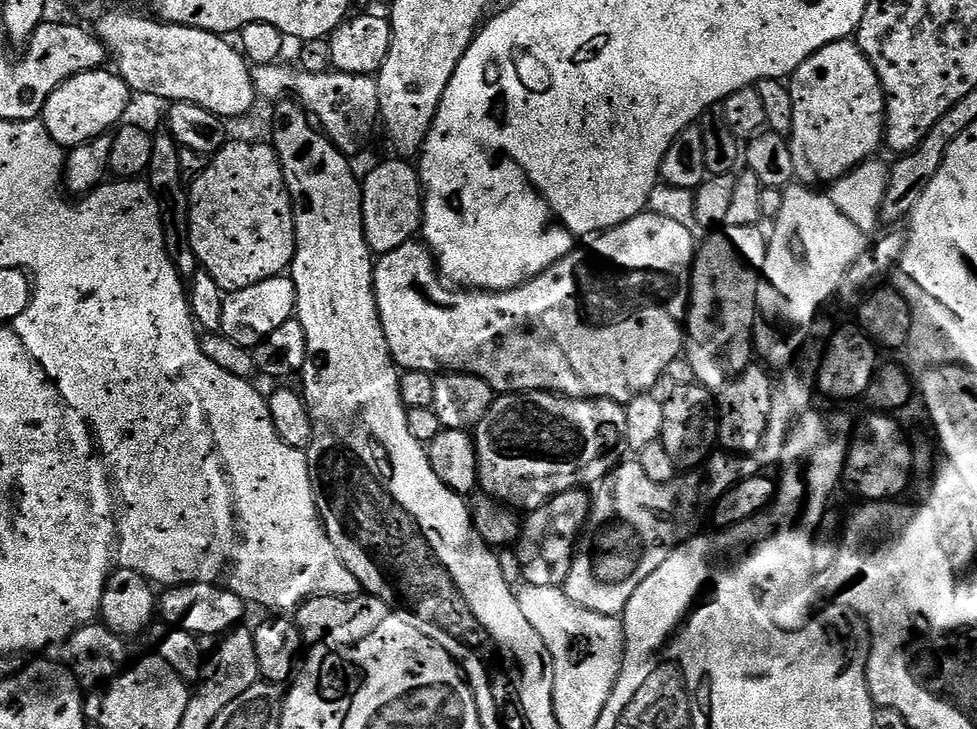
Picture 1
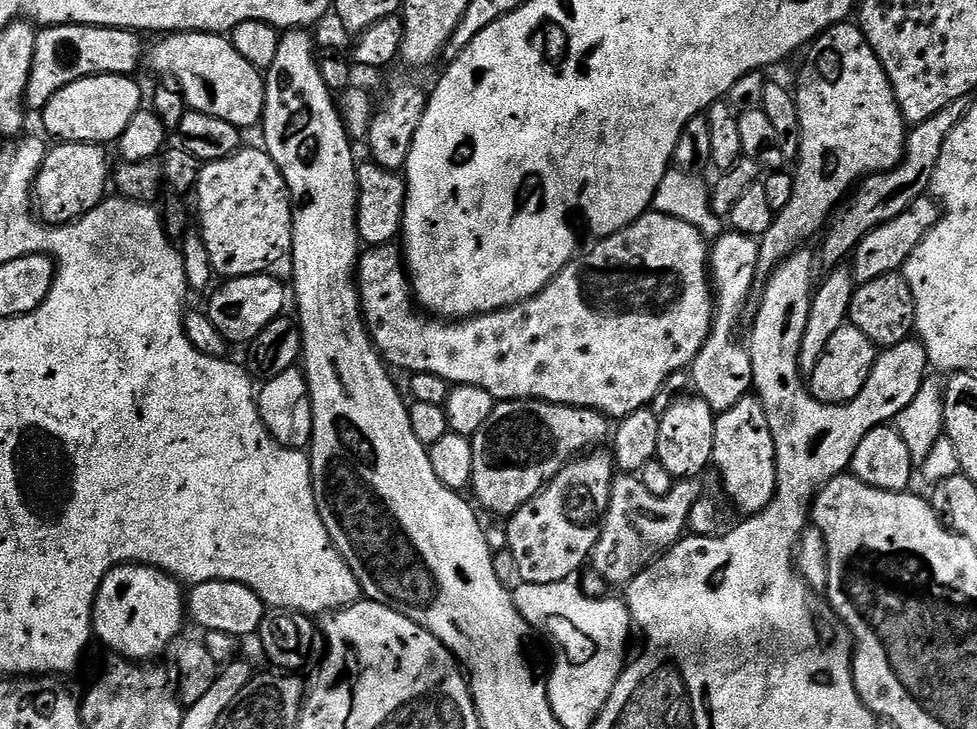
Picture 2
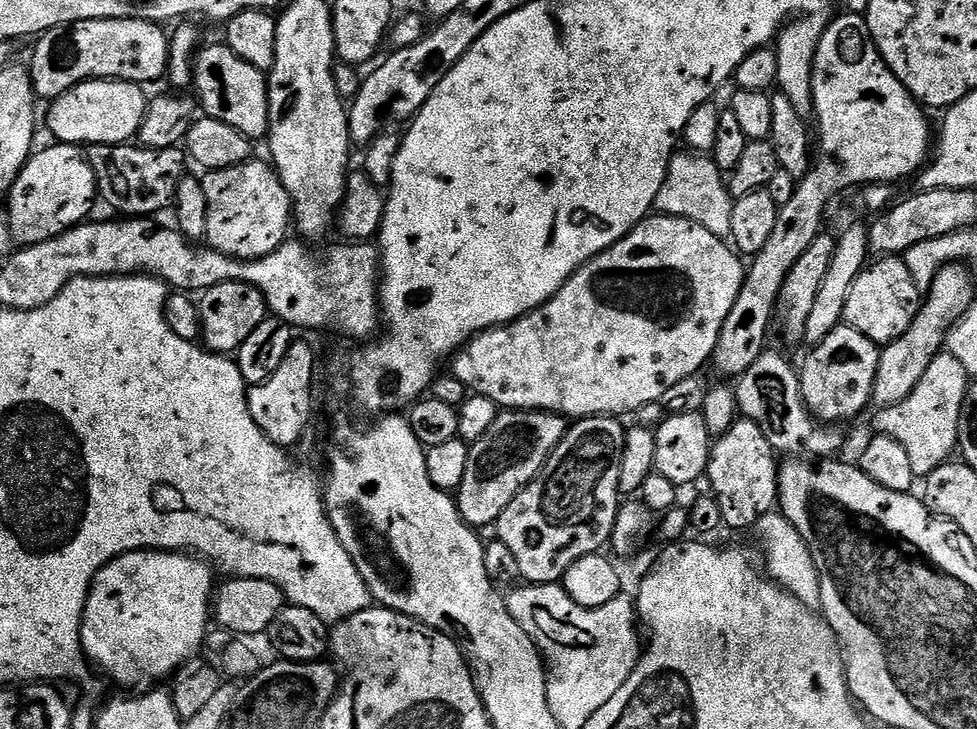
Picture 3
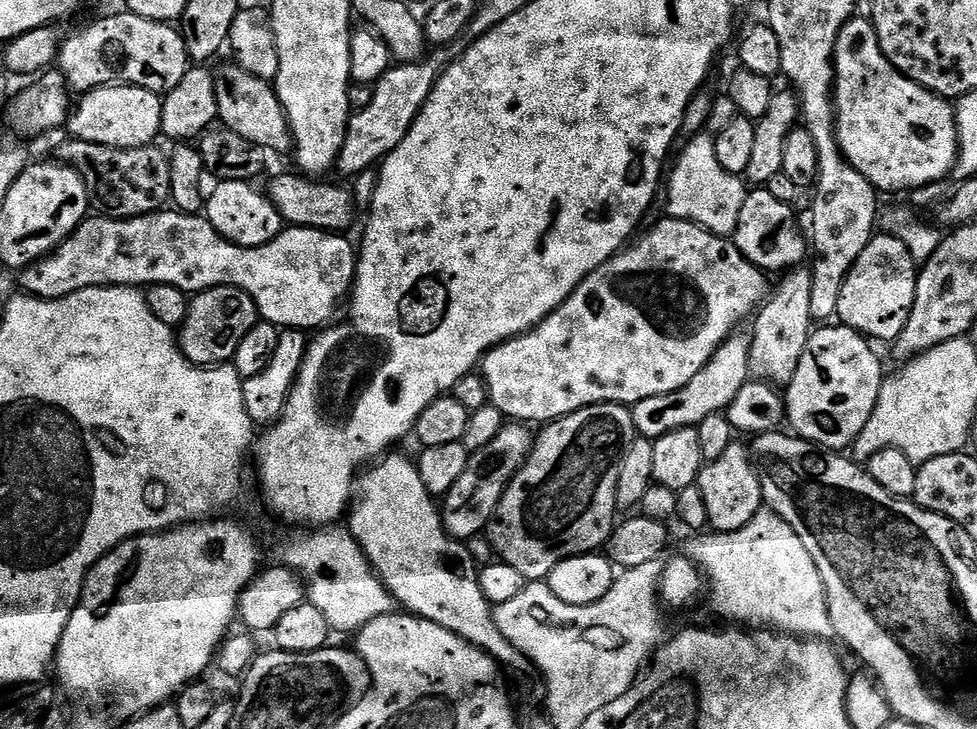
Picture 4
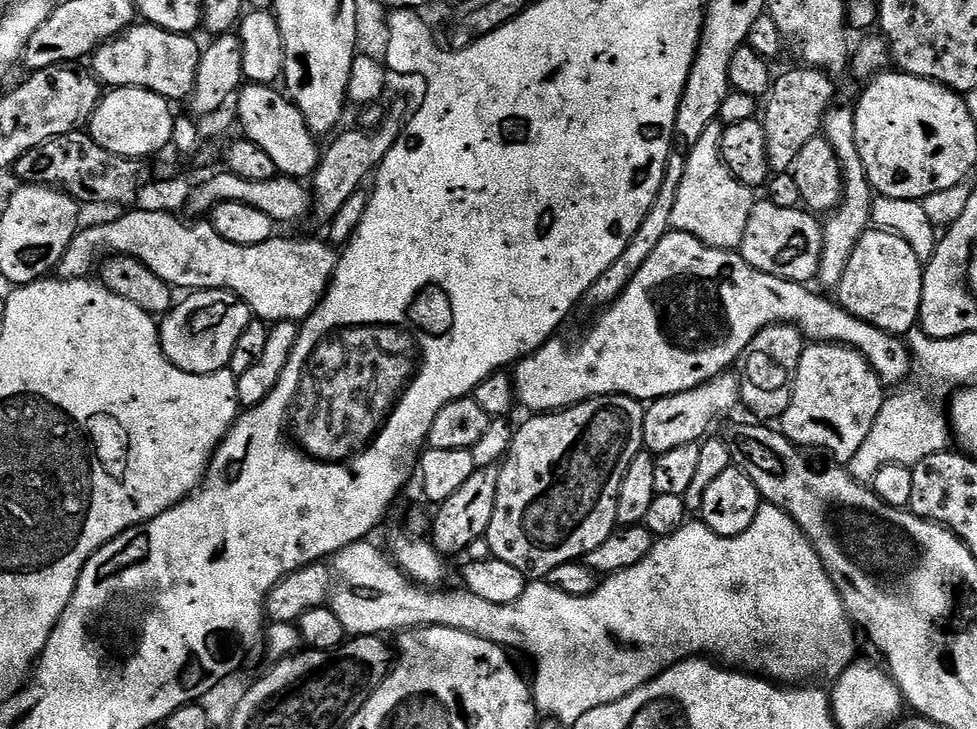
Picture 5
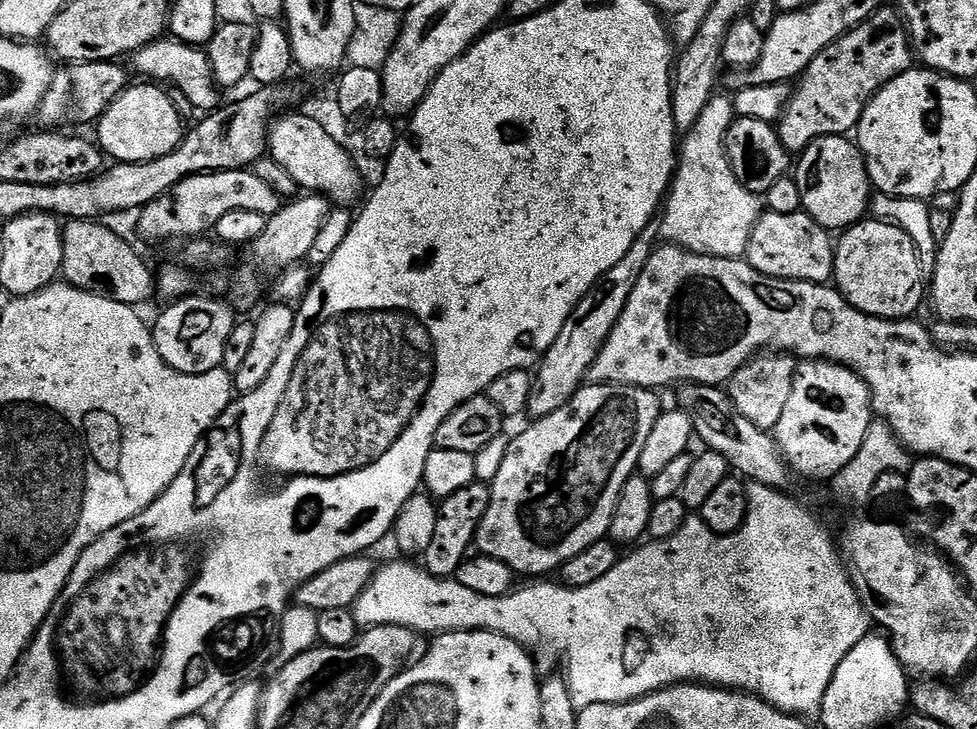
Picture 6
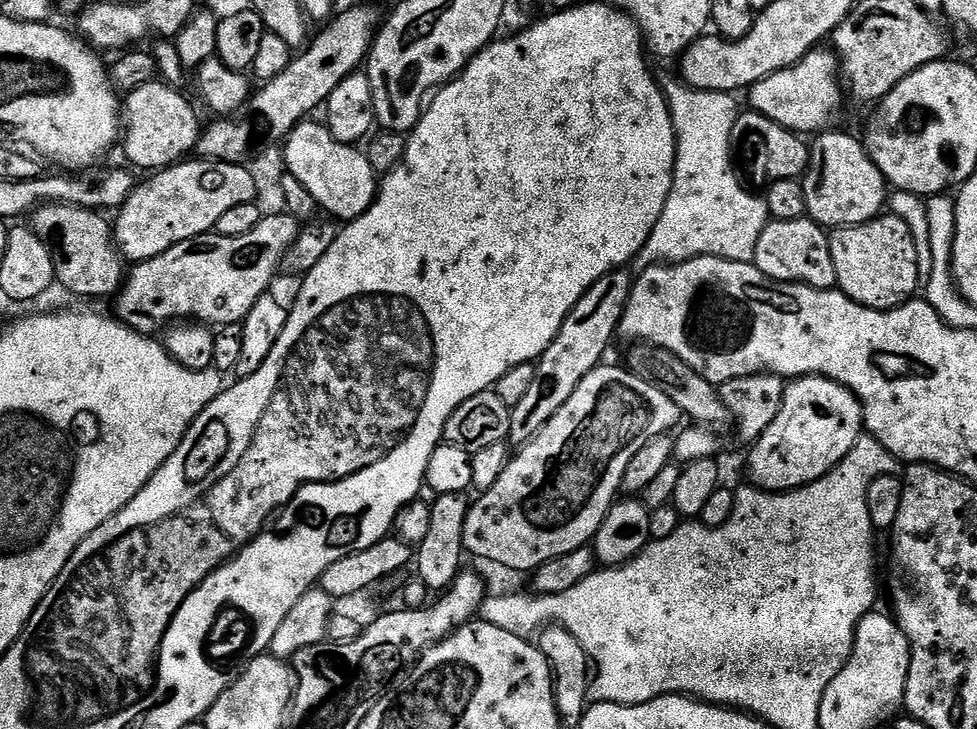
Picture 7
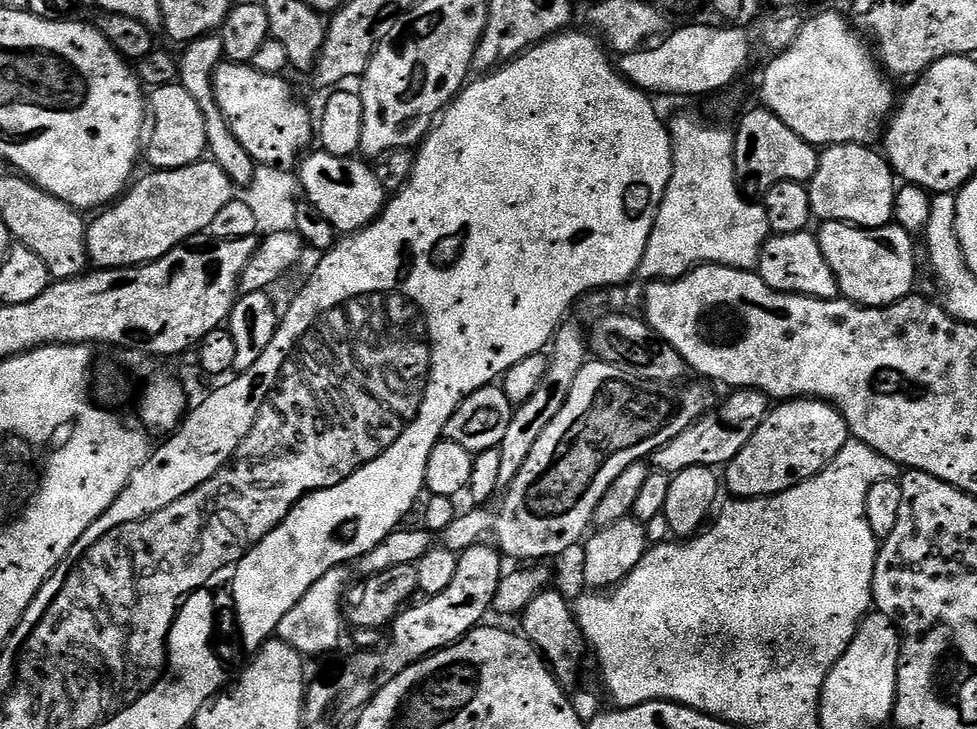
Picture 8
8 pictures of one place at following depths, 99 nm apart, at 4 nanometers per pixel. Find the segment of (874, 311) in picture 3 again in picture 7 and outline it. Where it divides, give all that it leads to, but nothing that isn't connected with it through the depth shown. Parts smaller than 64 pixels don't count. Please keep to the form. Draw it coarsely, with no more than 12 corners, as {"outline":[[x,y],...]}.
{"outline":[[902,218],[828,237],[836,288],[867,308],[917,295]]}

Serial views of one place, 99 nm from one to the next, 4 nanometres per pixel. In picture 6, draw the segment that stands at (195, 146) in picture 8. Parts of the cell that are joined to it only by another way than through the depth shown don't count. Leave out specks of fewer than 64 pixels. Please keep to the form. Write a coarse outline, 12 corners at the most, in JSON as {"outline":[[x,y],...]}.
{"outline":[[140,82],[94,131],[113,161],[170,154],[186,124],[163,87]]}

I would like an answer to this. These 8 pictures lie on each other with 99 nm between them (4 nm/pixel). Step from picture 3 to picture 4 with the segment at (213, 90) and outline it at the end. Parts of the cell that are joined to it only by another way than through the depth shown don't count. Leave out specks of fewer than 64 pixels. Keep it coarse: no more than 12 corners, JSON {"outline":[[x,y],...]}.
{"outline":[[234,62],[215,69],[219,123],[262,150],[292,133],[275,87]]}

